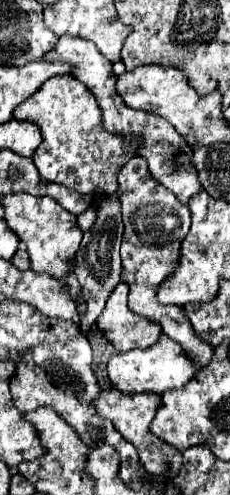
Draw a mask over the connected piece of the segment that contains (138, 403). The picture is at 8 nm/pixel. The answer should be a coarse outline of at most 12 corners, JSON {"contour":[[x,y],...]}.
{"contour":[[102,390],[94,408],[150,474],[176,478],[182,452],[150,432],[160,394]]}

